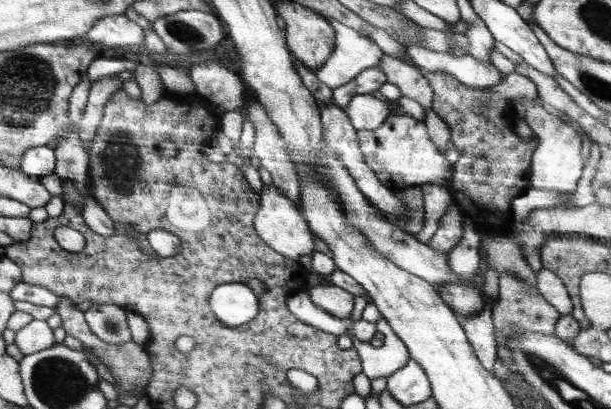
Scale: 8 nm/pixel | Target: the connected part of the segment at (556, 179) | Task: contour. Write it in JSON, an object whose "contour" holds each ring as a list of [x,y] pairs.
{"contour":[[[521,98],[525,105],[523,120],[531,127],[539,139],[539,145],[532,160],[532,188],[557,191],[562,194],[561,201],[567,201],[570,189],[581,178],[583,172],[583,141],[582,136],[569,123],[562,122],[560,117],[550,114],[535,104],[530,98]]]}

